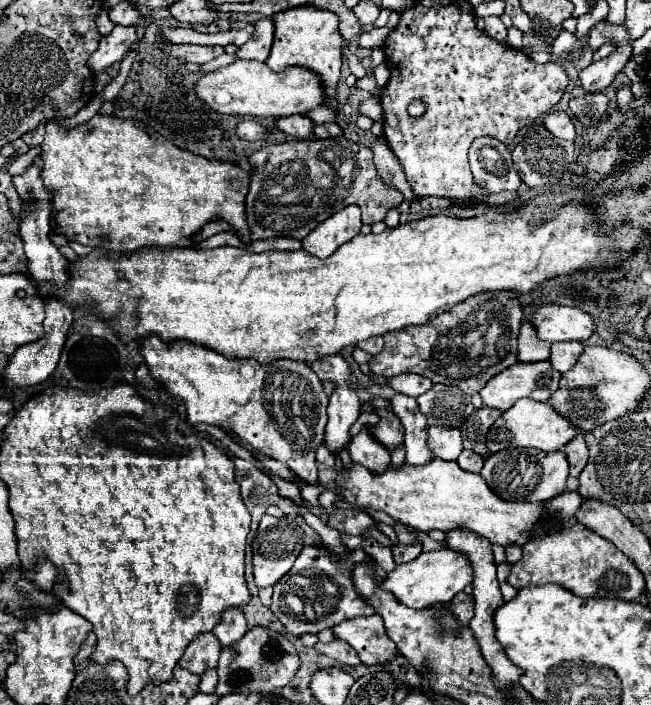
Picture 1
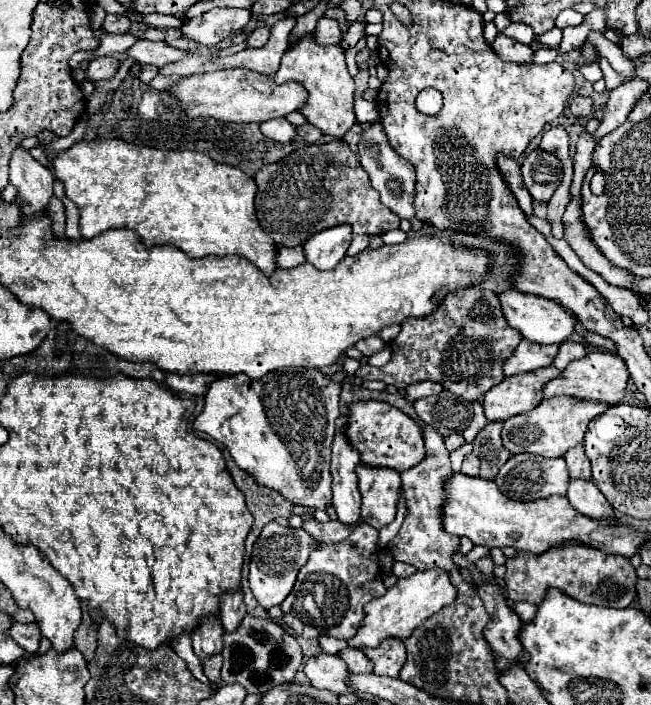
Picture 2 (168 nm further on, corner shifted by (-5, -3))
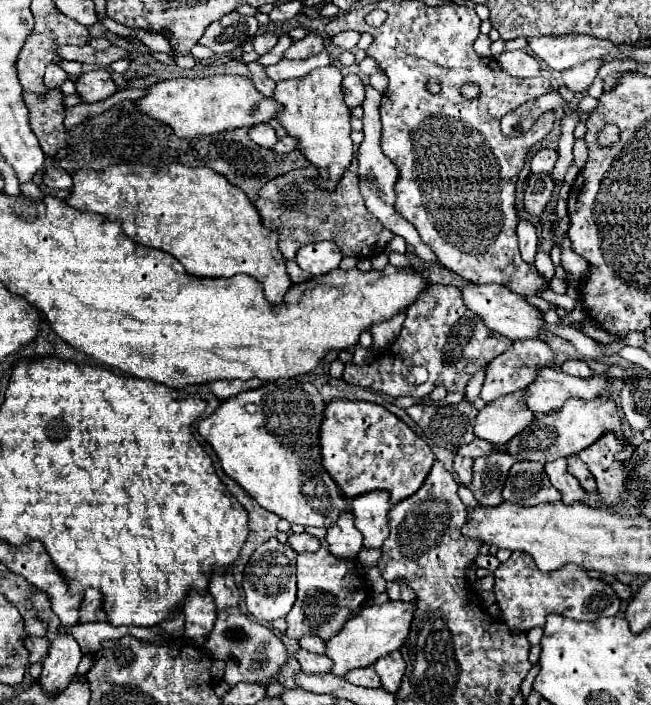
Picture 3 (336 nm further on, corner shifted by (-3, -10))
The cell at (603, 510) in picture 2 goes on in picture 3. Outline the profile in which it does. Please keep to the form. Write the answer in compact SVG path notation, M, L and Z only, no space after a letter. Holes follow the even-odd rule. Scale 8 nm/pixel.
M559 458L557 462L547 462L545 464L545 472L547 472L551 484L561 492L565 504L573 504L573 502L585 500L587 492L581 490L581 484L577 484L577 478L573 478L567 472L565 458Z

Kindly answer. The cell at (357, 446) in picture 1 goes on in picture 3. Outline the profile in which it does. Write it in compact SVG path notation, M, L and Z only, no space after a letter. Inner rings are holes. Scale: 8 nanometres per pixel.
M373 490L361 494L361 498L351 500L355 514L355 526L363 534L365 548L379 548L389 536L389 494L383 490Z

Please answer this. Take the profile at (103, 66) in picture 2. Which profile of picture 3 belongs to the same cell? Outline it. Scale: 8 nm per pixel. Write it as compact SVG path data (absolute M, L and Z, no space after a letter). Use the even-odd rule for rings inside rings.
M93 70L77 78L77 94L81 94L85 102L101 102L115 92L117 88L107 70Z

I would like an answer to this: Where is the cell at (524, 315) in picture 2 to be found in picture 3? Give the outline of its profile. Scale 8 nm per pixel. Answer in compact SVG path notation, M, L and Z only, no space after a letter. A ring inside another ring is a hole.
M467 284L463 290L463 300L467 304L469 310L473 310L475 314L479 314L485 324L503 334L505 338L509 340L523 340L523 338L539 338L541 334L541 328L545 324L545 318L543 318L543 312L529 304L523 296L519 294L513 294L511 290L505 290L505 286L497 286L497 284Z

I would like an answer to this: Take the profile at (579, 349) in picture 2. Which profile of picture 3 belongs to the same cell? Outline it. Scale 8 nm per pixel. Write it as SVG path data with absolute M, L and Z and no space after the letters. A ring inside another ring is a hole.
M565 360L565 362L561 364L561 370L563 370L565 374L583 376L583 378L587 378L587 376L593 374L593 370L591 370L591 368L587 366L587 362L583 362L583 360Z

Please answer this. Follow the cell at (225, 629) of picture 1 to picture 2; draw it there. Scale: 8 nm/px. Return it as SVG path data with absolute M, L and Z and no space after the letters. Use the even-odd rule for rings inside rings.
M241 589L227 591L219 601L219 617L225 631L235 631L235 627L239 625L239 619L243 619L245 613L247 611L245 611Z

